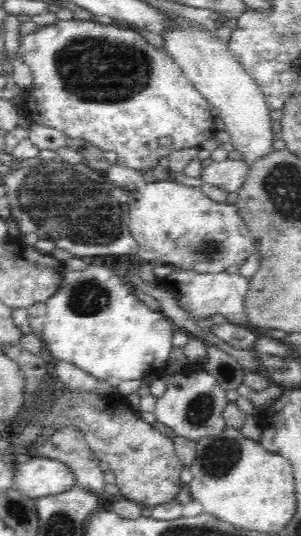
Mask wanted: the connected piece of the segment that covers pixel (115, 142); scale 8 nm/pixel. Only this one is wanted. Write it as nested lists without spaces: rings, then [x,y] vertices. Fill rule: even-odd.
[[[61,20],[55,23],[38,27],[34,33],[22,35],[19,42],[20,60],[30,67],[33,78],[33,87],[24,93],[22,105],[19,108],[20,113],[26,116],[30,123],[44,124],[50,128],[55,128],[64,132],[68,138],[80,138],[92,146],[102,150],[116,153],[118,157],[117,165],[133,170],[138,170],[145,174],[148,170],[155,168],[162,157],[169,157],[172,152],[182,148],[197,148],[206,140],[214,138],[216,127],[219,125],[215,116],[212,116],[212,108],[208,101],[196,90],[196,87],[185,77],[183,70],[177,65],[177,62],[162,47],[152,46],[138,30],[122,29],[113,25],[103,25],[92,20]],[[162,136],[171,138],[172,144],[168,147],[160,147],[158,141]]]

